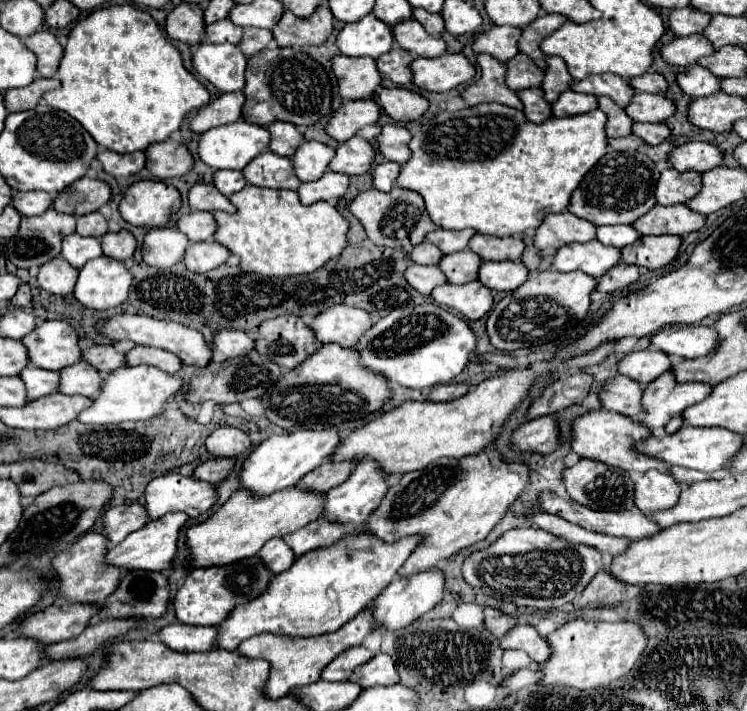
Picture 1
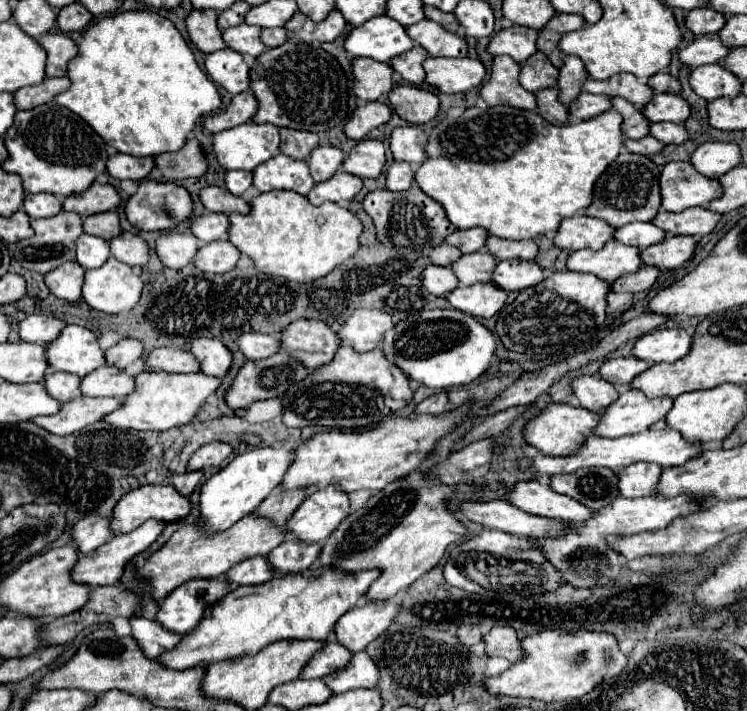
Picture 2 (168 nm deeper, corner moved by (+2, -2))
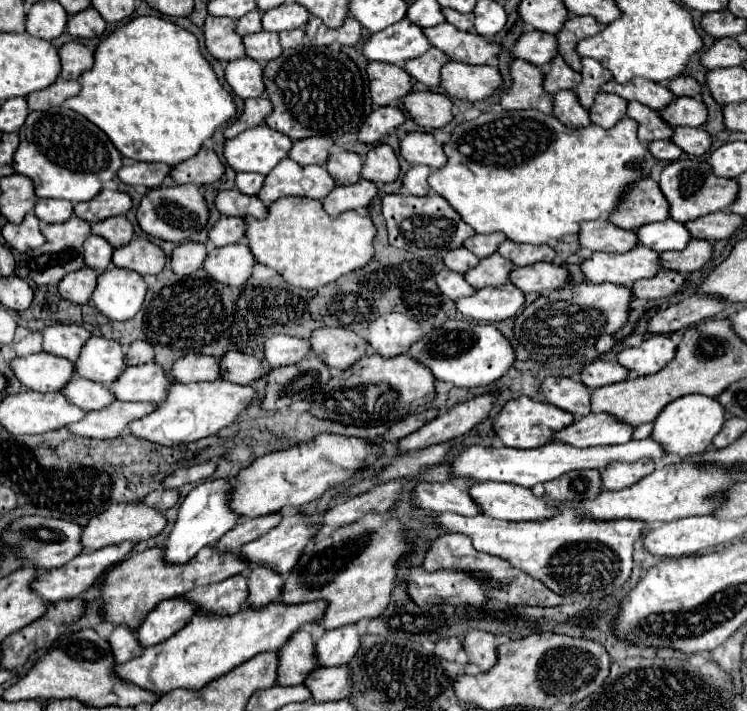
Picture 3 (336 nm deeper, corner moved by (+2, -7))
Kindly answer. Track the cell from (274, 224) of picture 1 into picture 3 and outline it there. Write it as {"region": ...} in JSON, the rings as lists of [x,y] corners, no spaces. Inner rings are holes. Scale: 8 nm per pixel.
{"region":[[[281,197],[275,203],[269,205],[267,219],[259,221],[253,217],[245,217],[247,223],[247,245],[255,259],[271,269],[275,269],[289,285],[301,287],[301,289],[317,289],[321,285],[327,285],[331,281],[337,281],[341,275],[347,275],[359,267],[363,267],[373,257],[373,237],[375,227],[367,215],[357,215],[355,211],[345,211],[337,217],[331,217],[323,211],[321,201],[307,199],[307,197]]]}

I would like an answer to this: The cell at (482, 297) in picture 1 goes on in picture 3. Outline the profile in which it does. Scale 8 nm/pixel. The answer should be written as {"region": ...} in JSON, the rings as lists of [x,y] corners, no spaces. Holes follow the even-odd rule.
{"region":[[[507,283],[501,287],[483,287],[477,289],[475,295],[457,299],[457,311],[463,317],[475,319],[475,321],[503,321],[507,317],[513,317],[521,305],[523,305],[525,297],[523,293]]]}

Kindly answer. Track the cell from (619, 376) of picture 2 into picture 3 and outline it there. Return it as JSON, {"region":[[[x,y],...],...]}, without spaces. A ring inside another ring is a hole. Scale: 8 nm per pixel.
{"region":[[[593,361],[585,365],[581,371],[581,381],[589,389],[613,385],[613,383],[625,381],[627,377],[629,377],[629,371],[625,367],[619,367],[619,363],[609,363],[609,361]]]}

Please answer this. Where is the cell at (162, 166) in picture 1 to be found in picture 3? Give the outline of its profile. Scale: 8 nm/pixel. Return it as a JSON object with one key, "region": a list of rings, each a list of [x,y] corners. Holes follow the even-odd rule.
{"region":[[[203,145],[197,155],[171,167],[169,177],[179,185],[181,183],[209,185],[209,183],[215,183],[223,175],[223,171],[225,171],[225,167],[221,165],[219,157],[207,145]]]}

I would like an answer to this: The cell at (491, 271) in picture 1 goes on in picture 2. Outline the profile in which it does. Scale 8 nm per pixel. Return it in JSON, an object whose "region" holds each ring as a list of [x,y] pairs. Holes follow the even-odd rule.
{"region":[[[503,260],[493,272],[493,282],[503,290],[521,290],[545,280],[545,272],[535,262]]]}

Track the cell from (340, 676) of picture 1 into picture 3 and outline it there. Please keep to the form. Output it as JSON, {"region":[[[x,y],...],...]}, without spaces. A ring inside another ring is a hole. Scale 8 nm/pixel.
{"region":[[[307,629],[297,631],[279,651],[279,685],[301,685],[313,669],[319,669],[315,659],[315,639]]]}

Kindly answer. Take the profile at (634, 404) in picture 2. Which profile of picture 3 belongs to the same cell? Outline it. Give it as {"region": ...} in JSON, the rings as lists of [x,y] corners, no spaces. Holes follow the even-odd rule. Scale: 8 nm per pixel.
{"region":[[[589,413],[587,417],[577,419],[571,427],[555,433],[555,439],[571,443],[575,447],[595,447],[595,445],[617,445],[627,443],[635,427],[629,423],[619,423],[613,415],[607,413]]]}

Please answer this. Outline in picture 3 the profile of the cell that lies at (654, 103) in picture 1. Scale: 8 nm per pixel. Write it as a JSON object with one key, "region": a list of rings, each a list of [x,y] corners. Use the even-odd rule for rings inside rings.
{"region":[[[677,97],[659,113],[659,117],[671,127],[679,127],[679,125],[697,127],[697,125],[705,123],[707,109],[705,109],[703,101],[699,101],[699,99]]]}

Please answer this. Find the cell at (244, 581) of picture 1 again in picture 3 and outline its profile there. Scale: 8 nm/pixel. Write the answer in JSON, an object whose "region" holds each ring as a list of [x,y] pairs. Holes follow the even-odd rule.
{"region":[[[181,597],[167,599],[163,603],[159,603],[147,615],[147,619],[141,623],[141,627],[137,629],[139,641],[143,643],[143,647],[157,645],[157,643],[169,639],[171,635],[175,635],[175,631],[179,631],[179,627],[185,627],[195,613],[197,613],[195,607],[191,607],[185,599],[181,599]]]}

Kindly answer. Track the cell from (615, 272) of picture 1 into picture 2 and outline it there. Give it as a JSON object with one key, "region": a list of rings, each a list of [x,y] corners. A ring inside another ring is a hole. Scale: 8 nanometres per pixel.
{"region":[[[643,266],[643,270],[615,280],[613,282],[613,292],[633,292],[633,294],[635,292],[645,292],[655,284],[657,278],[659,278],[659,268]]]}

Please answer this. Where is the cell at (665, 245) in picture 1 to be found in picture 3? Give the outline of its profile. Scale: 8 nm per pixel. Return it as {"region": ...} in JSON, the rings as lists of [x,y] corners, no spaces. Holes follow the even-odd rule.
{"region":[[[691,239],[683,251],[667,251],[659,255],[663,269],[673,269],[679,273],[691,273],[701,269],[711,259],[711,243],[703,239]]]}

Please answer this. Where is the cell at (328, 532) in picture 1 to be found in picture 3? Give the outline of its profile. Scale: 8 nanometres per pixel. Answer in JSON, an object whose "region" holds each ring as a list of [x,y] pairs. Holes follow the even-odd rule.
{"region":[[[253,567],[251,573],[247,575],[249,581],[249,605],[261,607],[267,605],[283,593],[283,583],[285,579],[281,575],[275,575],[273,571],[267,571],[267,567]]]}

